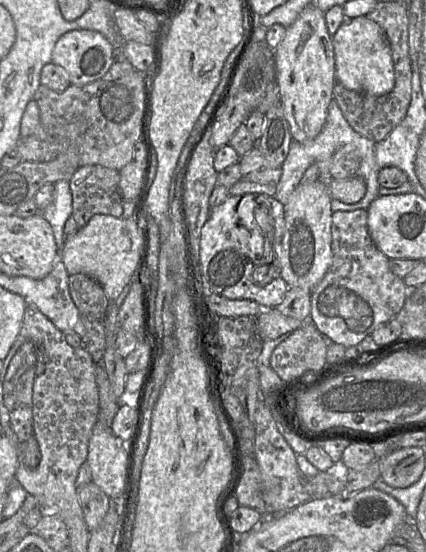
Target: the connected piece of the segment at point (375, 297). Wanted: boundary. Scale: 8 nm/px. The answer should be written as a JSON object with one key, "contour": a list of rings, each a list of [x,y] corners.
{"contour":[[[366,209],[336,211],[332,214],[331,250],[332,263],[323,279],[312,289],[311,321],[317,330],[328,336],[334,343],[345,348],[356,346],[381,324],[399,316],[409,296],[409,288],[402,278],[395,275],[389,267],[387,258],[373,243],[367,227]]]}

